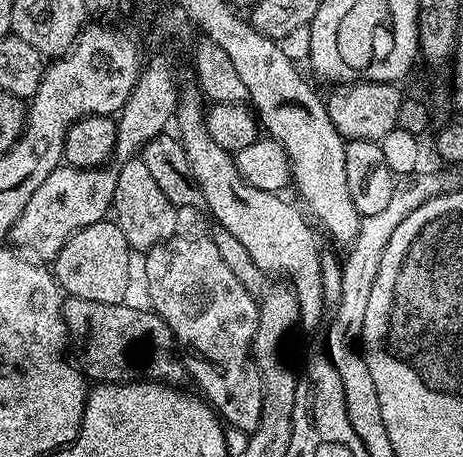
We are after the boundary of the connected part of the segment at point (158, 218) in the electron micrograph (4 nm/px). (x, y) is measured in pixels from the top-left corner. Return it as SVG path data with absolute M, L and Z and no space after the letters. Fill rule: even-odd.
M142 157L130 158L118 167L118 171L113 221L119 225L121 232L125 232L125 240L131 245L132 251L146 252L157 244L176 237L180 211L169 200L169 196L161 192L161 187L154 182L149 168L145 168Z

